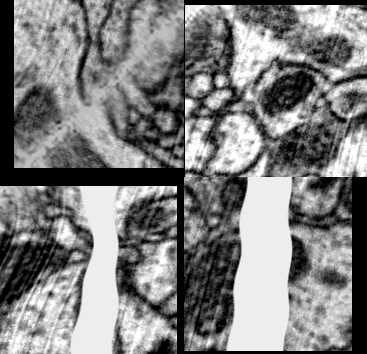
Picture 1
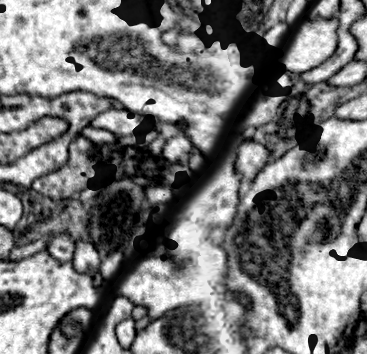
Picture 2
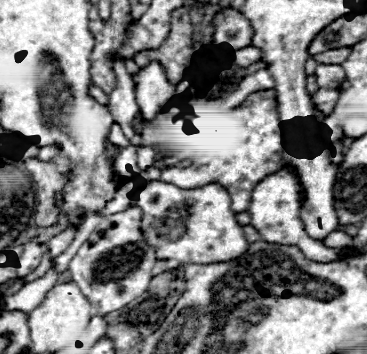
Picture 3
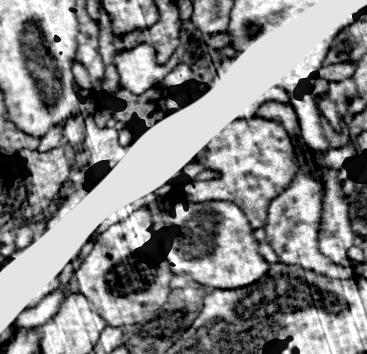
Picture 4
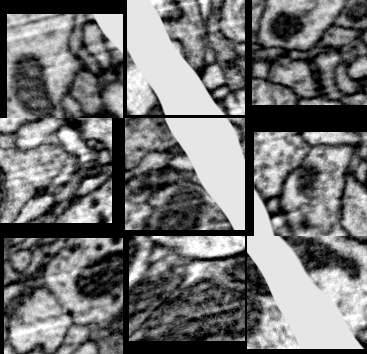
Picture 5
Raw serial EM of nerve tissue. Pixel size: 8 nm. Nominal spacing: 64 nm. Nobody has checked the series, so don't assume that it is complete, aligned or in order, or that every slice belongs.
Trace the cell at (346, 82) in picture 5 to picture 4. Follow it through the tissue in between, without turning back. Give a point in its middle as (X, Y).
(329, 111)

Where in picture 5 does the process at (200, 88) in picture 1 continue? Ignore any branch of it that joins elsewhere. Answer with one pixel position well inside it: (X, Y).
(21, 260)

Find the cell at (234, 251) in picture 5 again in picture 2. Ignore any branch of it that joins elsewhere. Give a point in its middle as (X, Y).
(91, 32)

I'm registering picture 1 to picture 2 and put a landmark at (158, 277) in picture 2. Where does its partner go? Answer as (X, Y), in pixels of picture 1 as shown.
(138, 346)

